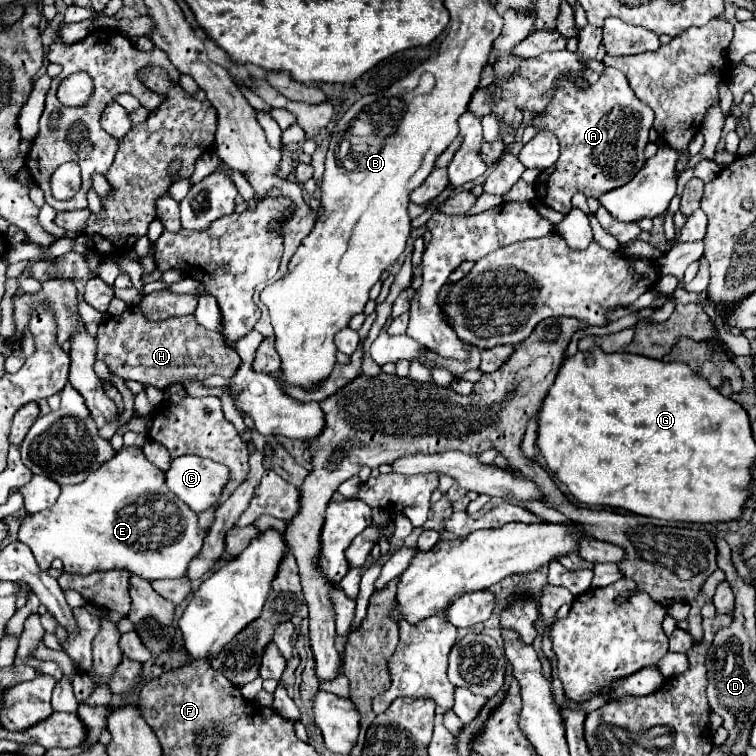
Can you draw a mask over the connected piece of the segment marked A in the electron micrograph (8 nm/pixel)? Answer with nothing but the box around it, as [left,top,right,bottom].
[533,68,651,214]

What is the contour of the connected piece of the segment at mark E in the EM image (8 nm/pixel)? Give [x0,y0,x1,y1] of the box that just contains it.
[19,446,207,580]

